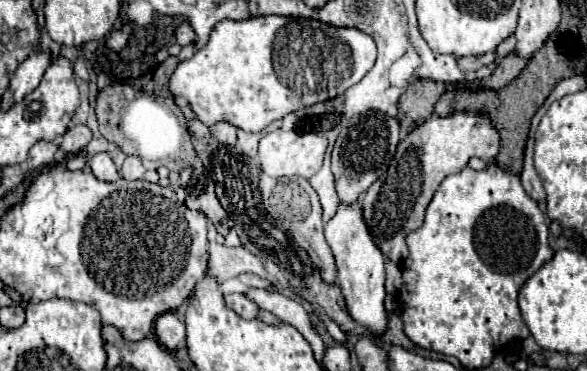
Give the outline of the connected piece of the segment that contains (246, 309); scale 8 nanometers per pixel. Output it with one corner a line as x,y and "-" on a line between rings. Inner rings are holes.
228,294
224,296
224,302
230,310
234,310
242,318
256,318
258,314
258,306
252,300
248,300
244,294

